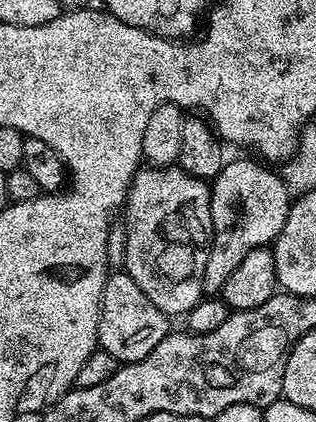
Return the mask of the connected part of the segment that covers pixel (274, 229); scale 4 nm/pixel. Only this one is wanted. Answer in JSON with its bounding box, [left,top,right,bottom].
[203,160,292,295]

